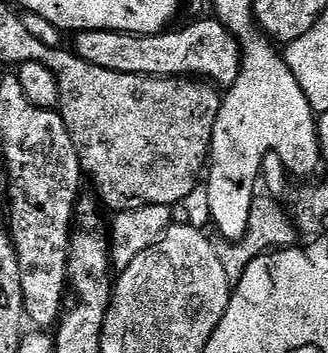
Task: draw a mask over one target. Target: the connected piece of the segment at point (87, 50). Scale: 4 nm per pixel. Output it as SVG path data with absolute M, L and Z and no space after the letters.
M216 18L197 20L186 28L176 28L152 32L150 36L111 30L87 30L72 37L71 48L83 62L103 66L103 70L140 76L188 76L228 90L241 73L241 46L237 39Z

